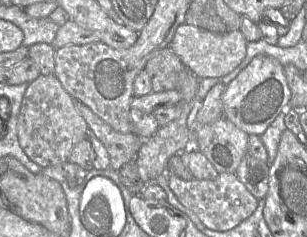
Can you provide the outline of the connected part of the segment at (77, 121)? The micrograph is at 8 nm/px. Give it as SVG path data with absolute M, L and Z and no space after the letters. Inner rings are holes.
M40 75L29 83L18 119L18 139L26 155L42 168L68 162L73 147L88 138L89 127L74 105L73 97L55 75Z

